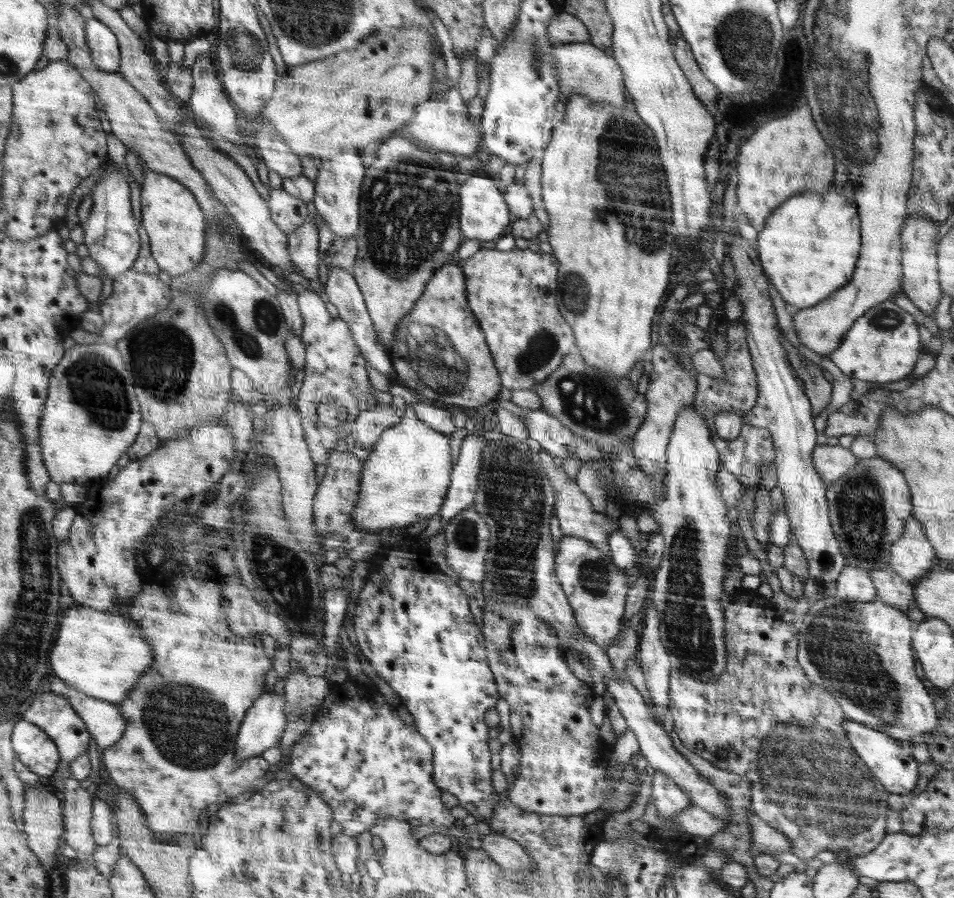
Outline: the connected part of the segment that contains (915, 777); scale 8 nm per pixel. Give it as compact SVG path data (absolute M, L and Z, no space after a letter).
M854 719L845 720L843 727L847 730L847 737L855 747L855 751L867 763L875 777L887 787L889 793L904 795L916 788L919 780L919 762L912 756L909 748L904 747L891 735L866 726L864 723L856 722Z

